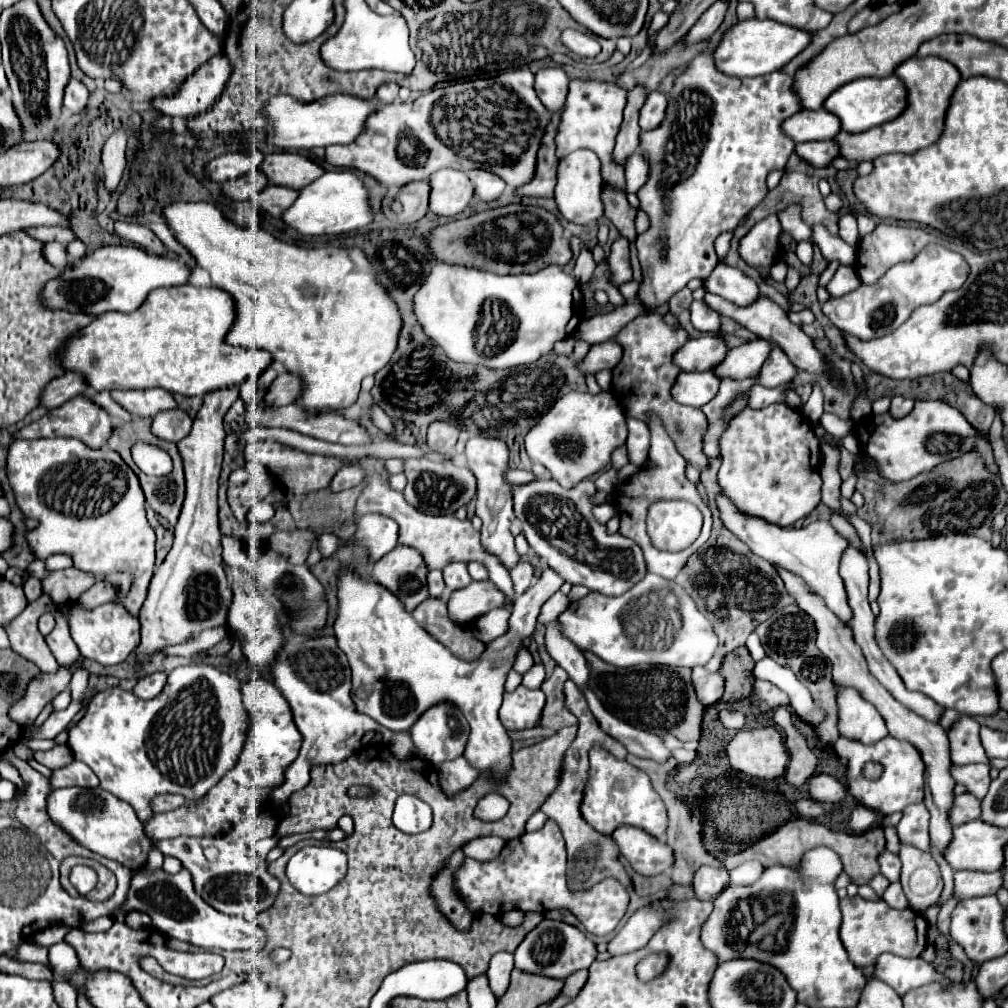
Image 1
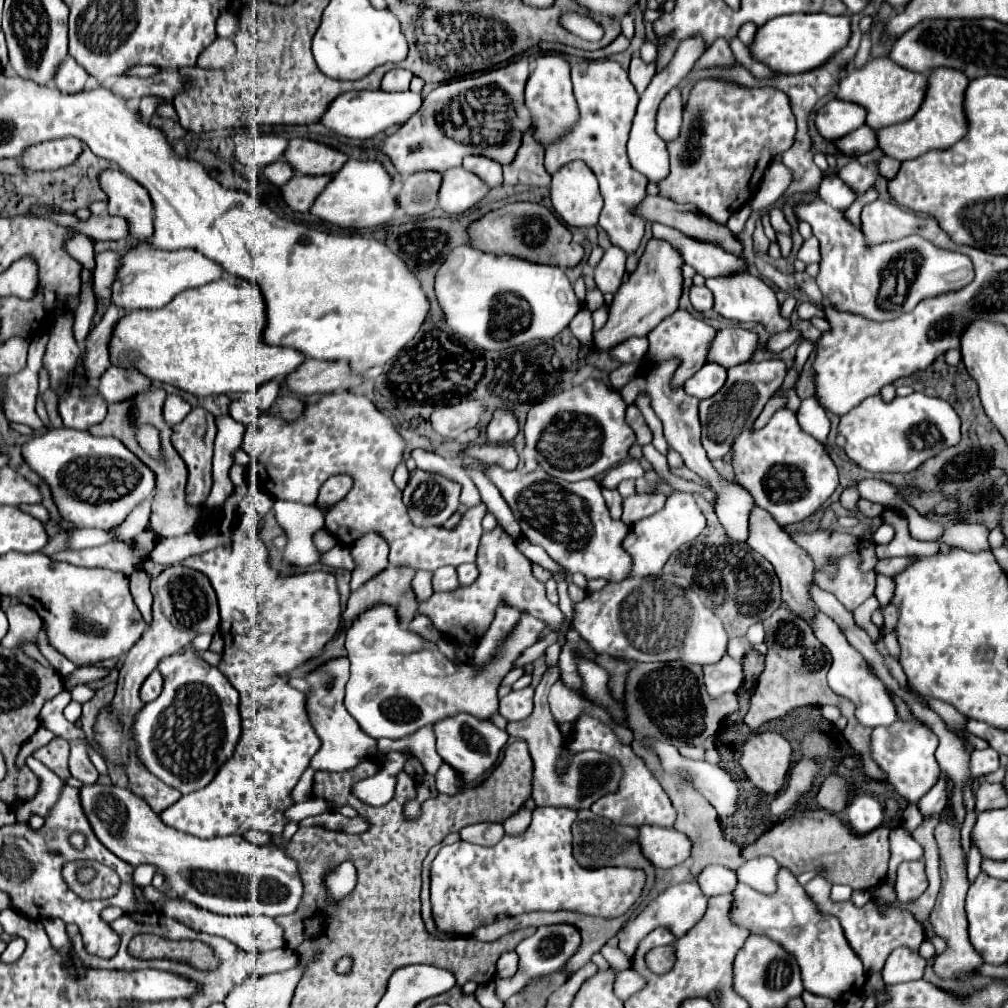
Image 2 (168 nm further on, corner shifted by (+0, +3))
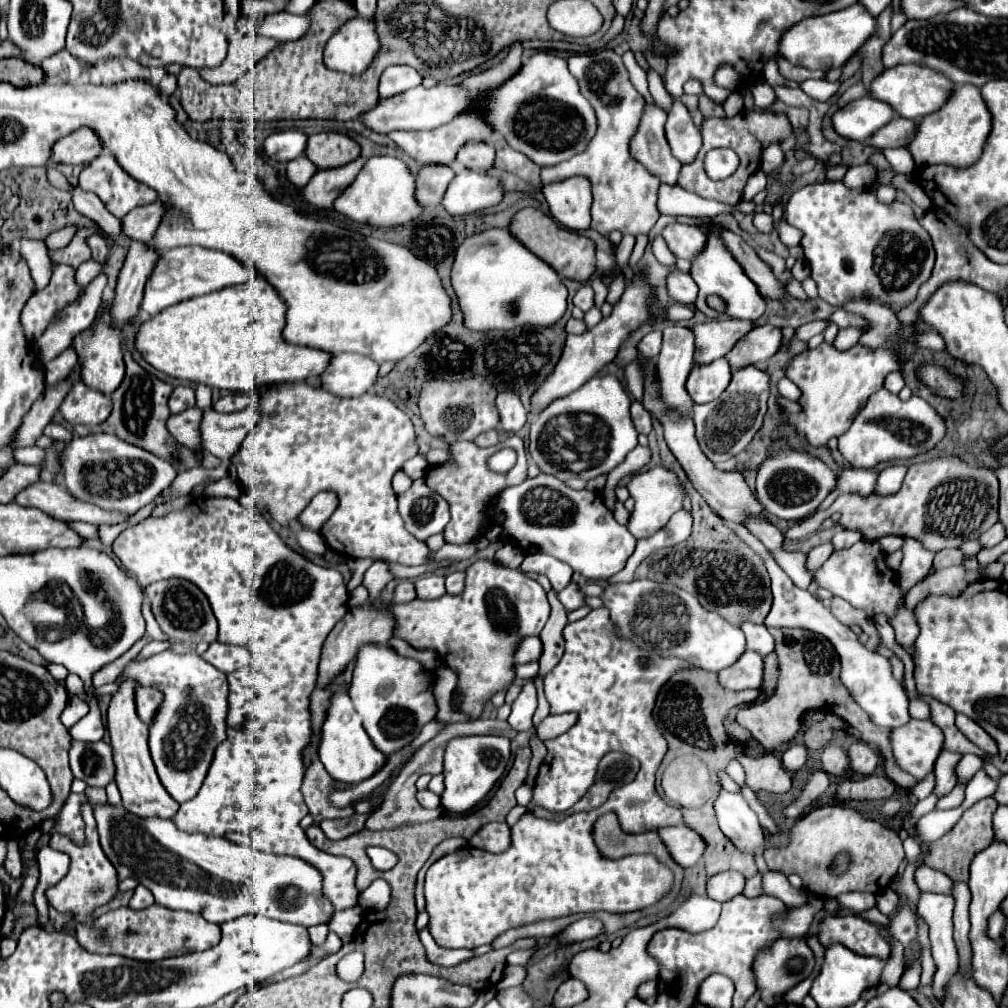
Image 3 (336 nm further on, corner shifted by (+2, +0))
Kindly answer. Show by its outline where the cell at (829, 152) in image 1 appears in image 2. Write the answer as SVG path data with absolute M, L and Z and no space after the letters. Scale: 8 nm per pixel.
M863 125L857 131L851 131L849 135L841 137L841 139L835 139L833 143L843 155L849 155L849 157L855 155L857 157L861 153L867 153L867 151L875 149L875 133L873 133L873 129Z

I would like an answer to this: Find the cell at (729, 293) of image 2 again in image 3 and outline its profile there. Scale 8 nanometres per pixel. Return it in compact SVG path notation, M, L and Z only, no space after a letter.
M707 232L707 242L705 248L691 260L691 278L695 280L699 294L695 300L697 310L701 310L707 318L717 318L719 314L715 310L711 310L705 302L705 298L709 294L719 294L729 308L725 308L725 316L731 318L741 318L741 320L757 320L763 312L765 312L765 300L761 298L761 294L757 294L753 282L749 282L747 274L743 272L741 264L735 260L735 256L727 250L727 246L723 244L721 236L715 232Z

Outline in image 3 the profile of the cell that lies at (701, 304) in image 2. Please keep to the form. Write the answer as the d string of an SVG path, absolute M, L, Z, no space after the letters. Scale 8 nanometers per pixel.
M673 270L667 276L667 294L681 304L693 304L693 298L697 298L697 286L693 286L693 278L689 278L687 272Z

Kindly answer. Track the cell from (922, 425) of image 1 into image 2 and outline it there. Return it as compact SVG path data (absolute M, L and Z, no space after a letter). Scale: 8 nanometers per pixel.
M913 393L883 403L879 395L867 397L841 417L839 433L847 439L847 455L869 473L909 473L921 463L935 457L939 449L953 447L961 441L961 421L955 409L935 397Z

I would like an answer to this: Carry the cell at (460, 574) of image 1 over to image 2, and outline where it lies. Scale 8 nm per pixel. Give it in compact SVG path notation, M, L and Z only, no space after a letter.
M441 567L433 573L433 589L435 591L453 591L459 587L455 567Z

